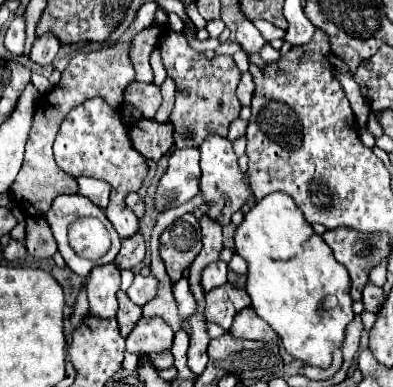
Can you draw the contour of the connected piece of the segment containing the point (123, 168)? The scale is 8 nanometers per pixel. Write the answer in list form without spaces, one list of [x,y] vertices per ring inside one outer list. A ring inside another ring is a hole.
[[[88,99],[84,105],[78,105],[70,111],[70,115],[62,121],[60,131],[54,141],[54,157],[62,171],[80,177],[98,177],[112,185],[110,205],[106,207],[106,217],[118,231],[120,239],[128,239],[138,233],[138,217],[124,205],[124,197],[132,191],[138,191],[142,179],[146,177],[146,159],[134,151],[128,135],[128,127],[120,121],[118,109],[108,107],[102,99]]]

